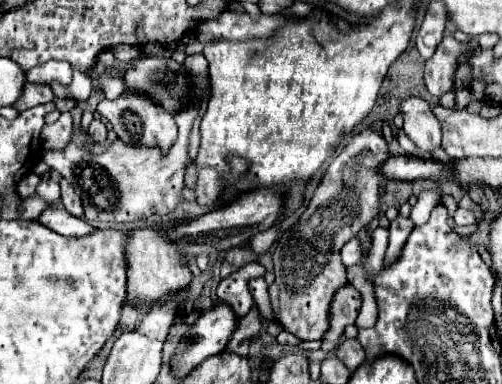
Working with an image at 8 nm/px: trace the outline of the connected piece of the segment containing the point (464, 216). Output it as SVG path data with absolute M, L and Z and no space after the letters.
M459 208L453 218L455 218L455 224L457 226L473 226L473 224L479 224L479 212L477 210L463 210L463 208Z

